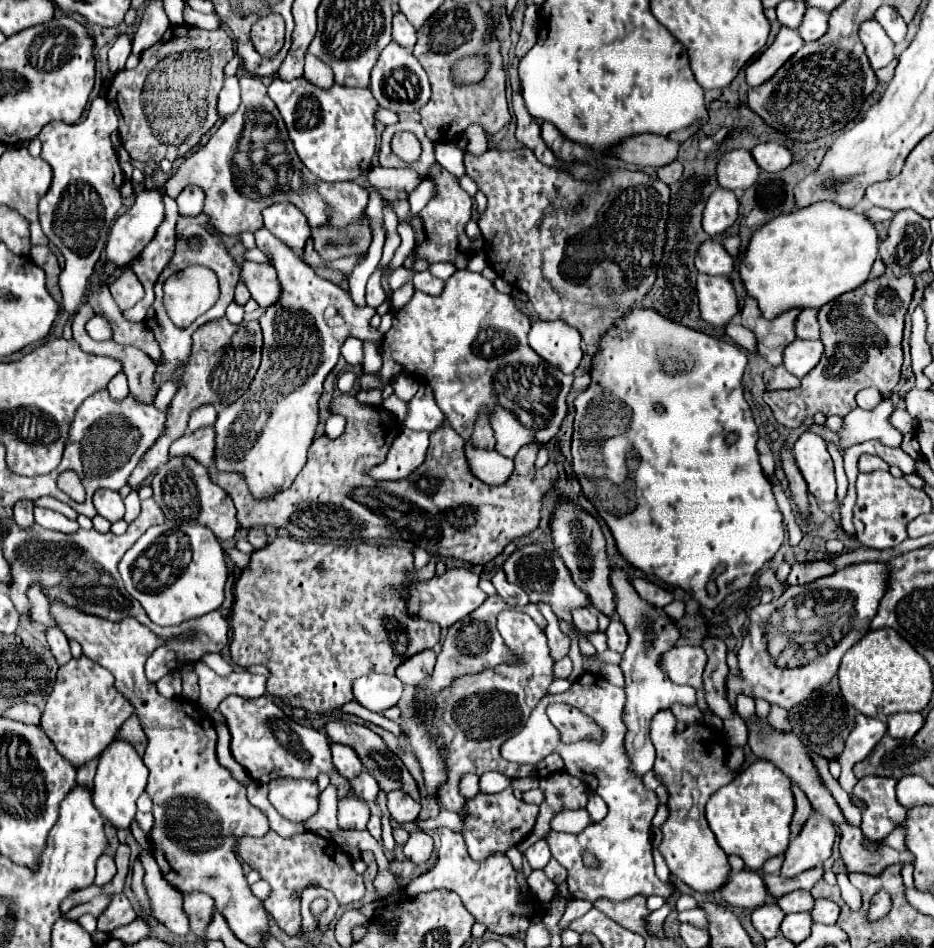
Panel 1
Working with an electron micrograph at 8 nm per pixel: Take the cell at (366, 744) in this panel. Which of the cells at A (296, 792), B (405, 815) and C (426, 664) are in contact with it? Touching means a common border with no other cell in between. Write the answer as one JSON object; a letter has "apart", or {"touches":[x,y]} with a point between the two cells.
{"A":"apart","B":{"touches":[405,793]},"C":"apart"}

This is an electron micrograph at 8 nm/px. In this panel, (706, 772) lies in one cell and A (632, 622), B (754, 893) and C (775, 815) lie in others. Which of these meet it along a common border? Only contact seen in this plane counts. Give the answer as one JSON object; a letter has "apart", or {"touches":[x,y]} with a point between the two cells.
{"A":{"touches":[650,737]},"B":{"touches":[724,883]},"C":{"touches":[707,820]}}

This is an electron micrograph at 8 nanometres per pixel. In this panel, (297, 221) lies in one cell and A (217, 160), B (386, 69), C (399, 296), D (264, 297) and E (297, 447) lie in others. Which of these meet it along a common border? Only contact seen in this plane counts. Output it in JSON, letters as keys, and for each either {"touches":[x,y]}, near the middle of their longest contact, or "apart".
{"A":{"touches":[293,205]},"B":"apart","C":"apart","D":"apart","E":{"touches":[281,240]}}

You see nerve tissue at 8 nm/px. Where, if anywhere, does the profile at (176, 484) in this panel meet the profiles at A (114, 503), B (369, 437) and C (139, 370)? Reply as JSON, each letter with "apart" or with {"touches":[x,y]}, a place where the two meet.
{"A":"apart","B":{"touches":[227,495]},"C":"apart"}

